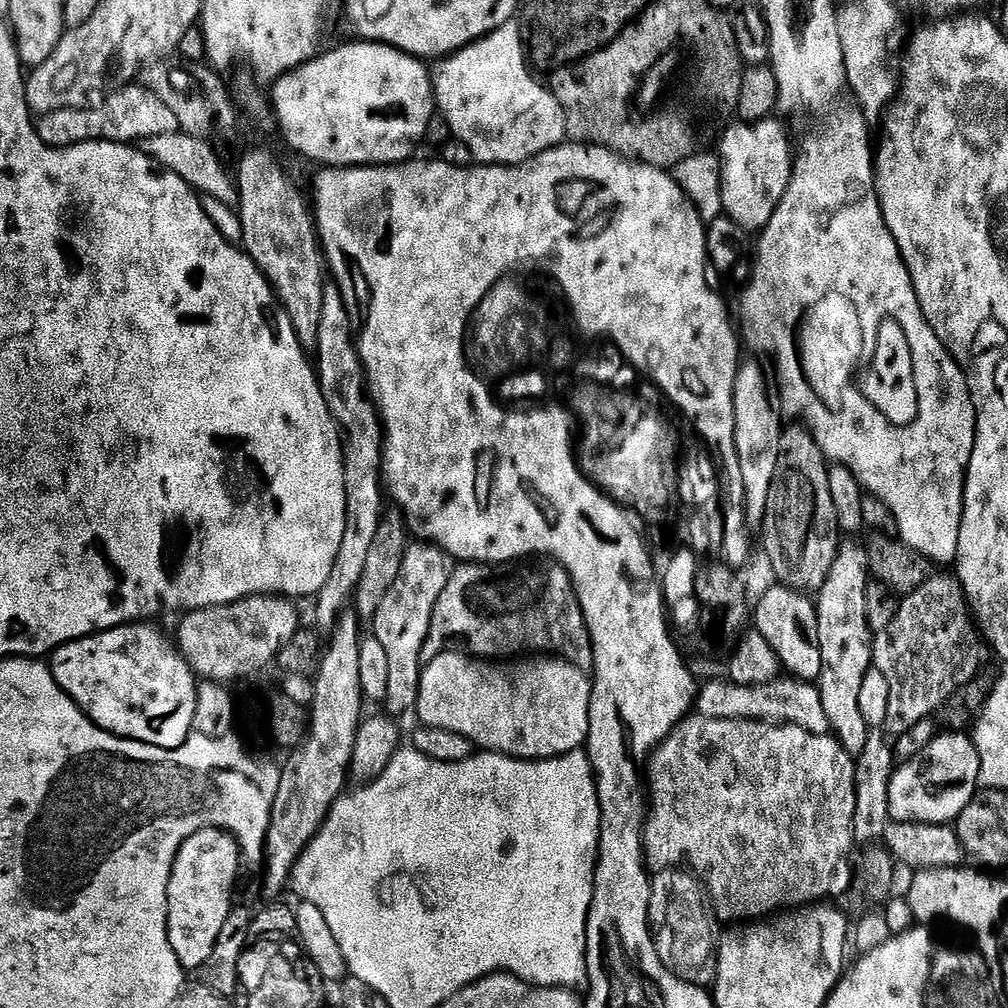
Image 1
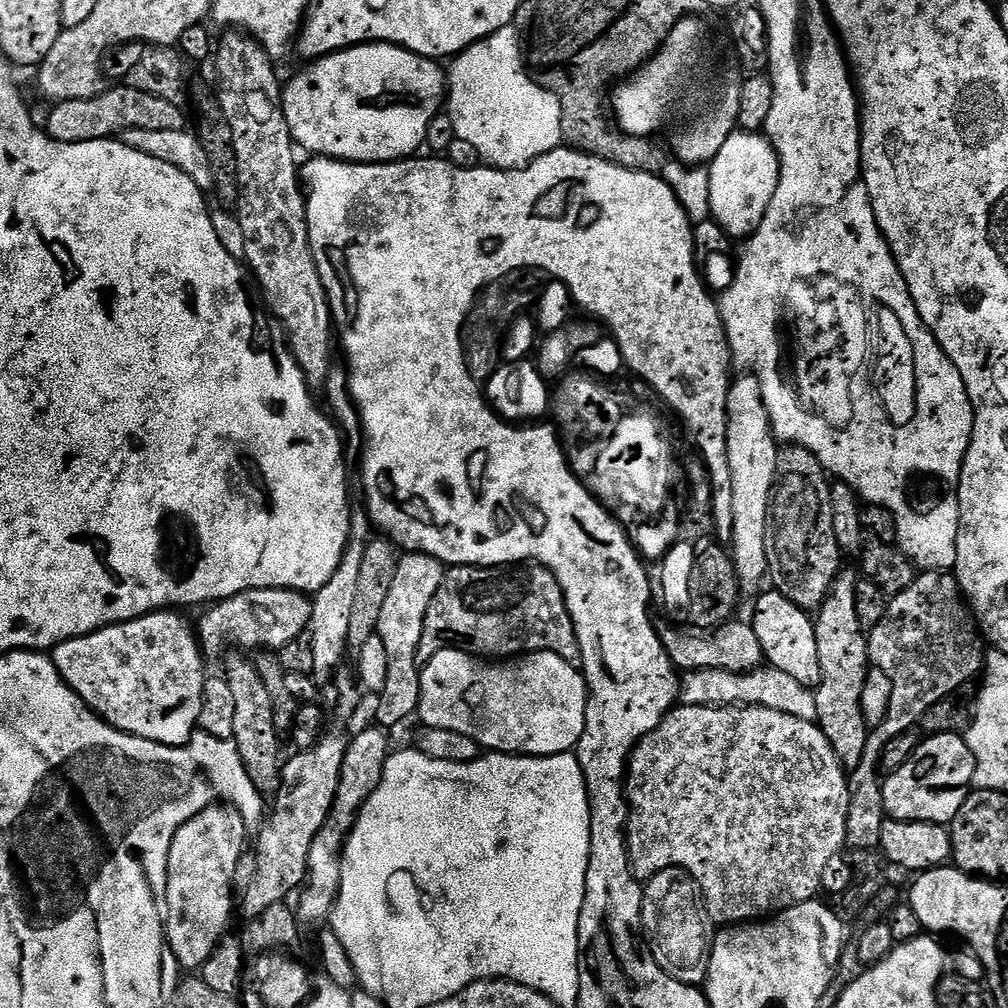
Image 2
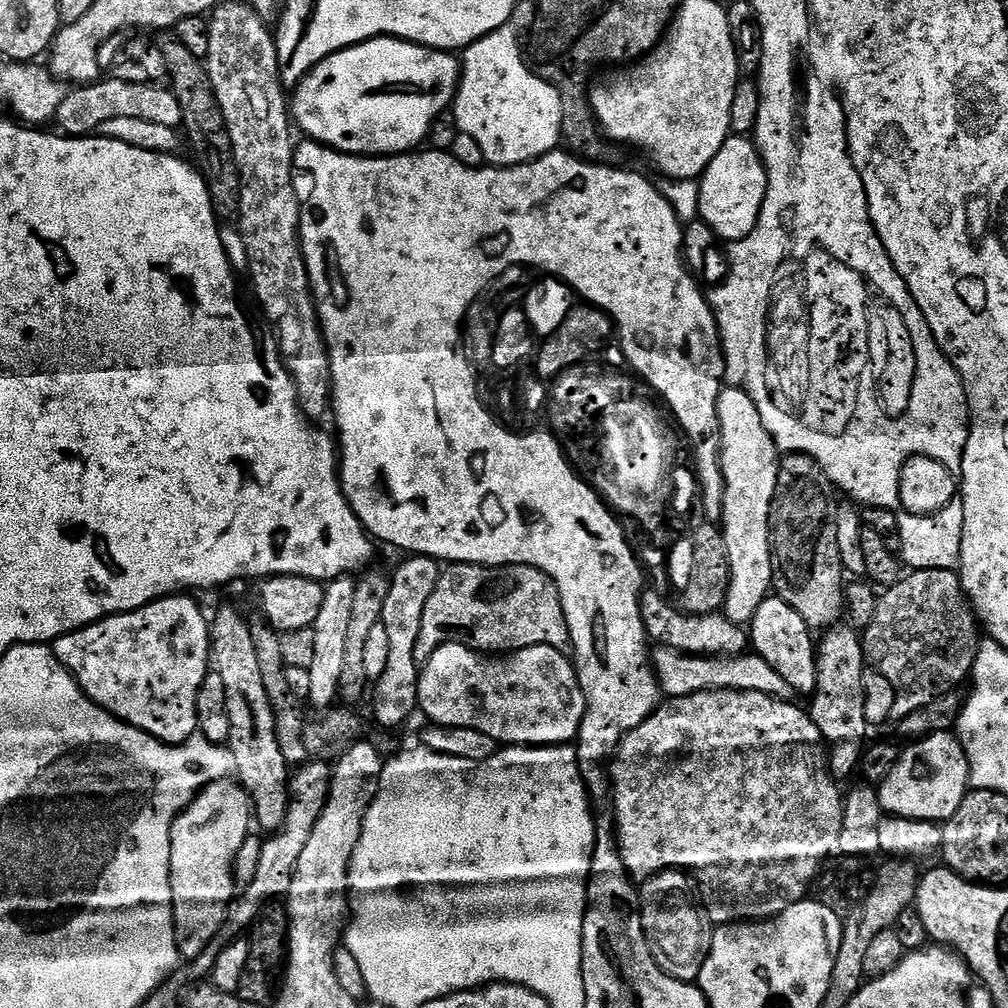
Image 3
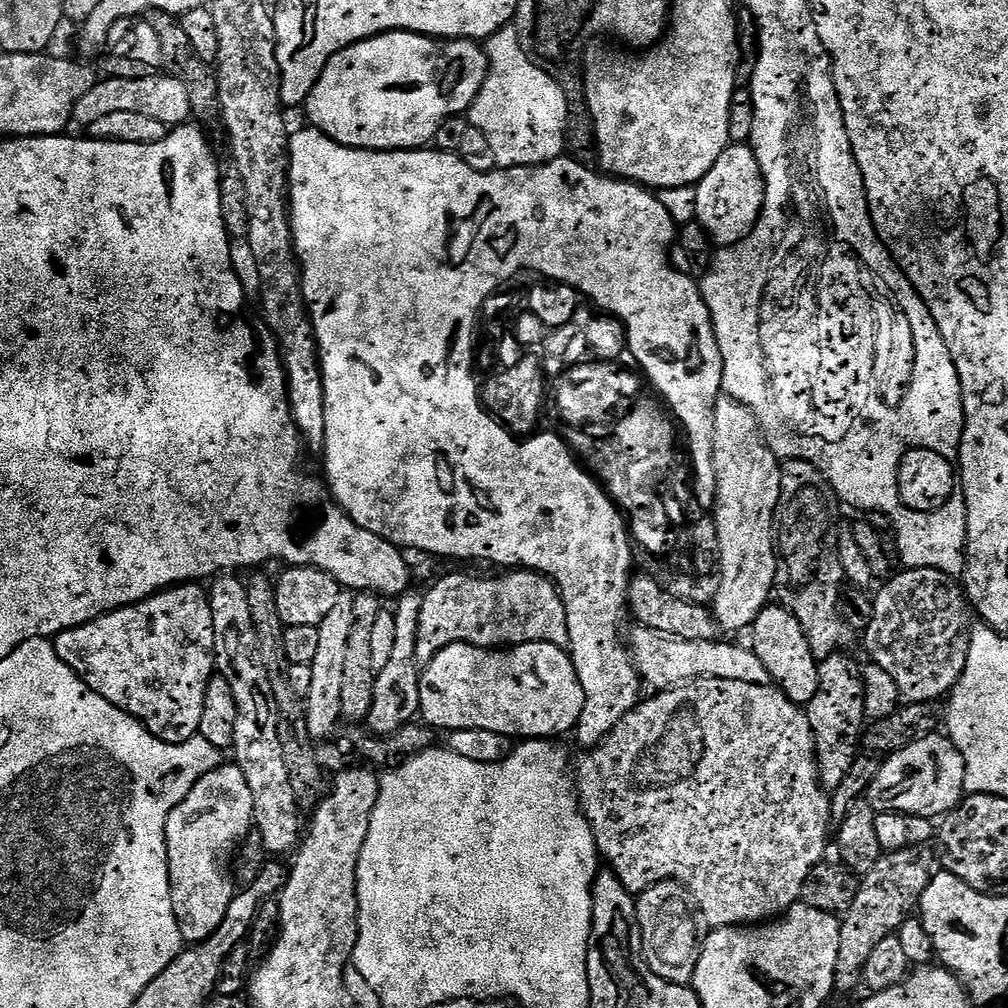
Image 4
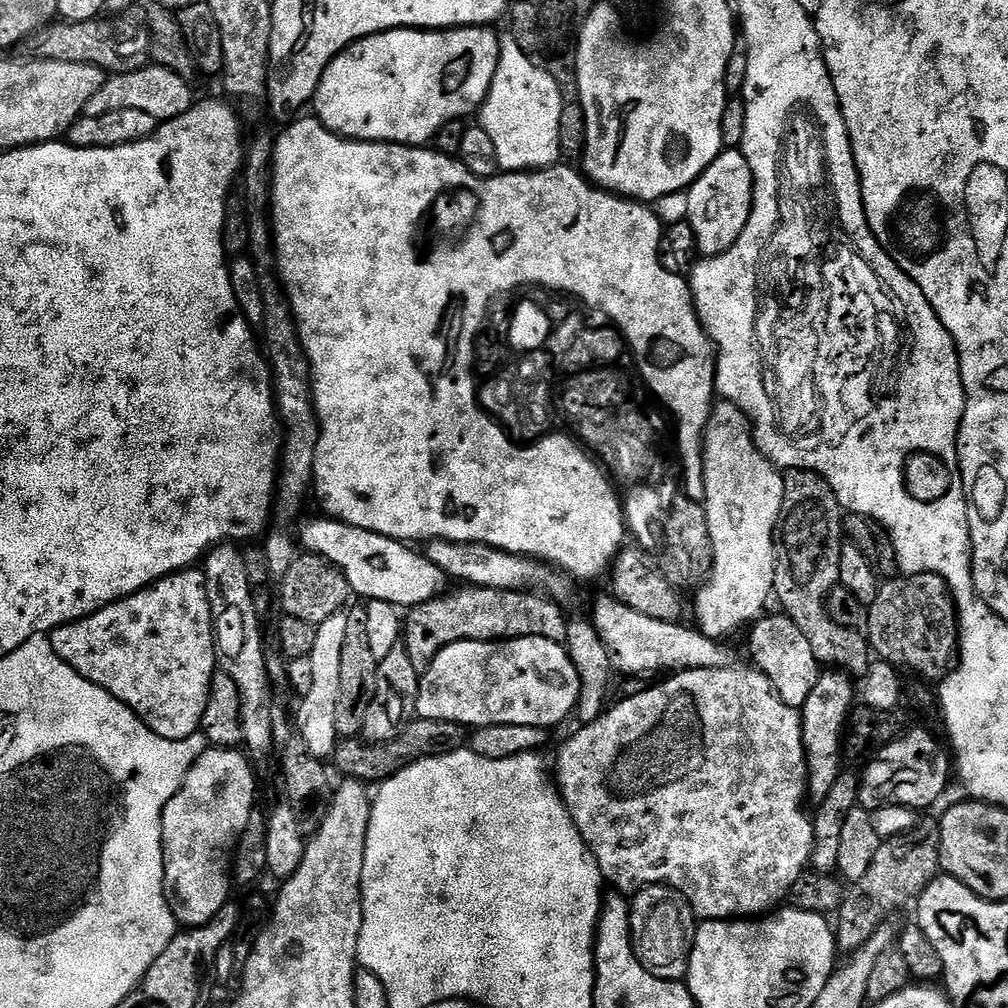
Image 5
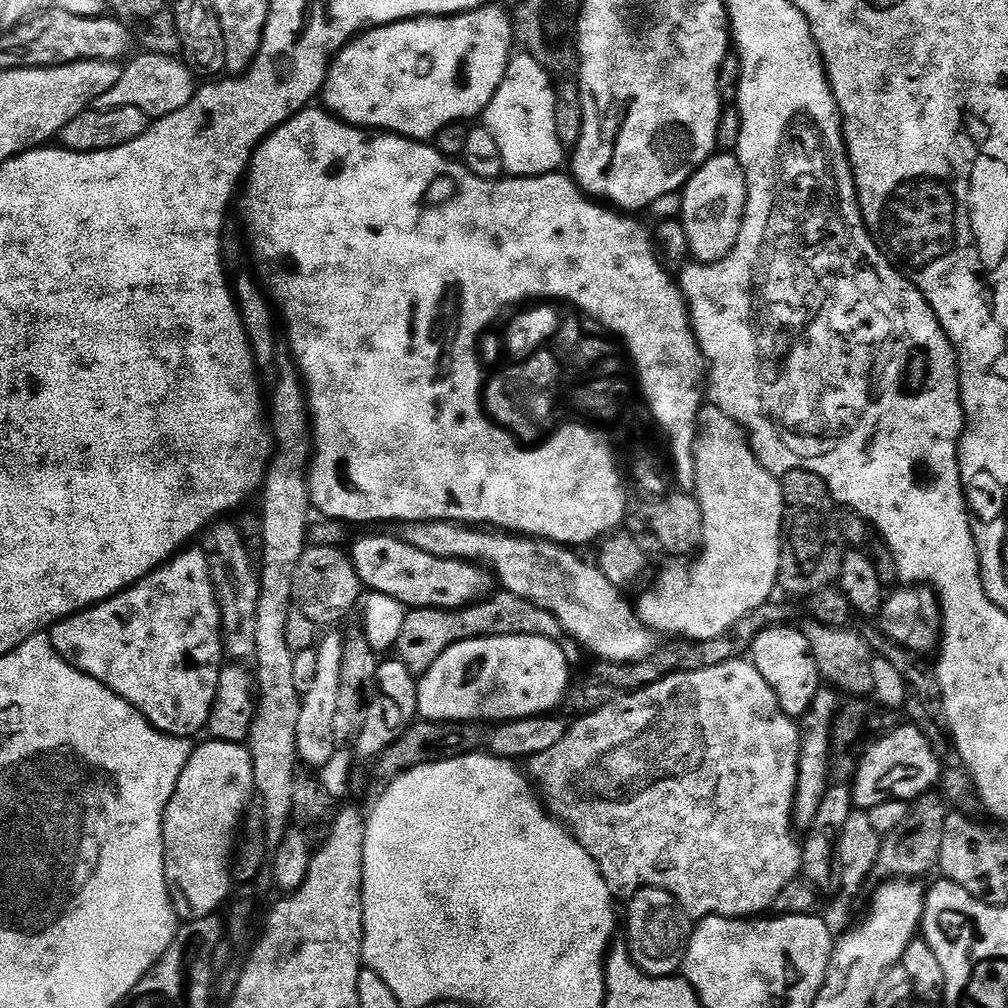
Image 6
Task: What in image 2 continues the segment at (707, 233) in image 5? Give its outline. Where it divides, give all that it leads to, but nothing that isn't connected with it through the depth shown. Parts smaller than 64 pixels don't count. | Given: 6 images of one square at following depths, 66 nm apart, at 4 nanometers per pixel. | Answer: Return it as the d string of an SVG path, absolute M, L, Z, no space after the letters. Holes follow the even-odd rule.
M737 130L726 138L726 146L710 161L709 174L711 219L722 226L729 238L747 238L762 226L770 198L780 185L780 156L767 136L760 132Z

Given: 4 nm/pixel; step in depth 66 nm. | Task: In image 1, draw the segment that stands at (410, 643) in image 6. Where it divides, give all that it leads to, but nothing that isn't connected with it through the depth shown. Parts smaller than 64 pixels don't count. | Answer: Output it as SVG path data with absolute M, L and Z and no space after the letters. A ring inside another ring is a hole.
M521 558L507 564L464 562L453 567L450 582L434 606L426 642L422 642L421 665L434 662L444 652L459 650L477 658L516 658L521 654L547 654L565 660L583 672L594 668L594 650L582 606L568 571L551 558Z

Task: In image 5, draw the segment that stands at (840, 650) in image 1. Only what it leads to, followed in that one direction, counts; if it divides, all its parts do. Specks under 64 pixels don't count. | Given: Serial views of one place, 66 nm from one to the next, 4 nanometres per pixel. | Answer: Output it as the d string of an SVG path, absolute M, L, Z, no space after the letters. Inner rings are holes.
M839 670L821 671L818 683L810 698L806 698L804 707L799 709L802 726L802 742L804 743L804 765L808 767L806 777L806 796L813 805L818 806L830 794L834 782L838 782L842 771L842 745L846 740L848 717L854 711L858 700L858 692L854 687L853 677Z

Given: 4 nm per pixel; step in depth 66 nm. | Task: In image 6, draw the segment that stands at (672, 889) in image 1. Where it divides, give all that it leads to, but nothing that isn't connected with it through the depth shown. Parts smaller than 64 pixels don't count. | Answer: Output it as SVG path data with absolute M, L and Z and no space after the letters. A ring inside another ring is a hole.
M640 888L627 901L628 913L622 916L622 932L632 961L647 976L667 978L677 975L684 966L684 952L688 948L689 929L684 929L685 913L671 894L657 888Z

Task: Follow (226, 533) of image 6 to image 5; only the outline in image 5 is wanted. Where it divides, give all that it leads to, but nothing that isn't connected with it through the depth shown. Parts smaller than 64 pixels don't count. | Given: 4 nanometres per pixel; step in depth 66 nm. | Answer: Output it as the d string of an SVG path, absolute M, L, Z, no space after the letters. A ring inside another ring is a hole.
M231 543L221 544L204 557L202 571L212 611L212 627L216 629L216 663L219 671L230 674L240 699L240 739L243 747L253 761L260 760L267 754L268 743L274 735L273 711L268 708L268 698L274 686L268 679L268 659L264 652L264 636L260 633L262 618L255 612L244 553Z

